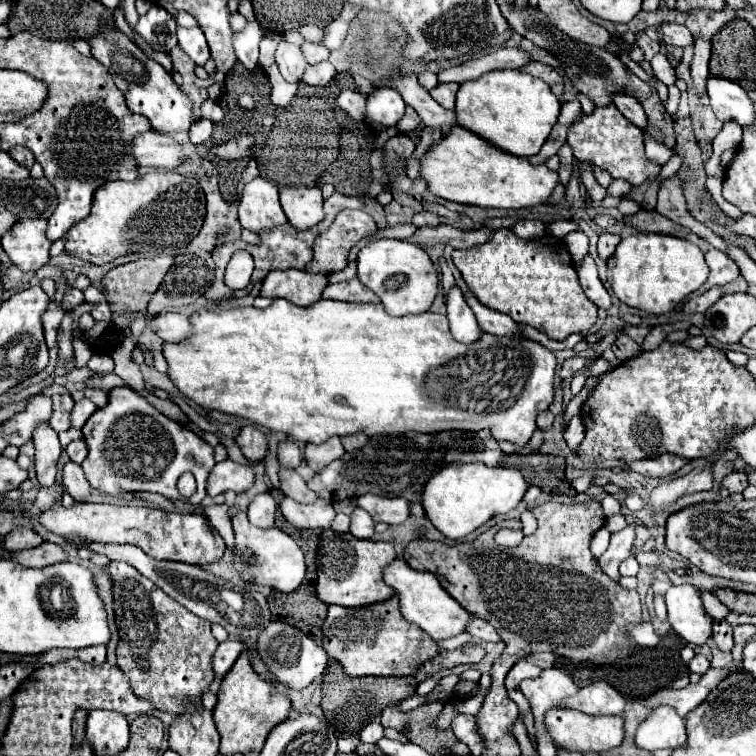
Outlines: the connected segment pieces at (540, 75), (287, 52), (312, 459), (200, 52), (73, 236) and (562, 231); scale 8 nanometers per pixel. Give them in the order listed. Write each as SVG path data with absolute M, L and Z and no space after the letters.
M531 61L523 71L529 73L529 75L535 75L537 79L543 79L551 87L551 91L555 91L555 95L561 99L561 95L563 95L563 77L553 67L543 65L539 61Z
M287 41L277 45L275 63L279 65L281 75L291 83L301 81L301 75L303 75L305 67L307 67L307 61L305 61L299 45L293 45L293 43L287 43Z
M331 437L329 441L319 443L319 445L315 445L315 443L305 445L305 461L309 463L309 467L315 473L321 471L323 467L327 467L331 461L335 461L343 453L345 453L345 449L343 449L339 437Z
M179 27L179 29L177 29L177 37L179 37L181 49L183 49L197 65L205 65L205 61L209 59L209 45L207 45L207 39L205 39L203 31L201 31L199 27L195 27L195 29Z
M153 171L137 177L137 181L107 181L93 195L93 213L85 221L79 221L69 229L65 239L65 253L89 261L93 265L105 265L115 257L149 251L149 249L183 249L201 229L205 219L205 193L197 179L179 175L175 171Z
M553 221L549 223L549 231L555 235L555 237L565 237L567 233L571 231L581 231L581 227L575 223L575 221Z

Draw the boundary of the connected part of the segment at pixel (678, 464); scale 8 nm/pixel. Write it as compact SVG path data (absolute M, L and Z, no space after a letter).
M661 455L661 457L655 457L655 459L645 459L645 461L633 461L629 467L635 471L635 473L641 473L645 477L659 477L659 479L665 479L673 473L677 473L685 463L685 459L677 457L677 455Z

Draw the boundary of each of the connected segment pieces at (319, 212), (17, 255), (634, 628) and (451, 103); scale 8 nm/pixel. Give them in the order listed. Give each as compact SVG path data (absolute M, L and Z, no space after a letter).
M283 187L281 207L295 229L309 229L323 219L323 197L319 187Z
M17 219L17 225L5 233L1 245L9 259L23 271L37 271L49 261L51 241L45 237L47 219Z
M641 621L639 625L629 625L627 633L631 635L631 639L635 643L639 643L641 647L655 647L659 643L659 637L653 631L653 625L649 621Z
M439 83L435 89L431 89L431 97L439 105L443 105L445 109L453 111L455 109L455 93L457 93L457 89L459 89L457 83L443 83L443 85Z

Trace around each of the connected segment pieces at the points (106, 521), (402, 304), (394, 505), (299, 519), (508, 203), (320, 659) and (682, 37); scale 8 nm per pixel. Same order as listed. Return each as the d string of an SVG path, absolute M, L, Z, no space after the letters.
M75 503L71 507L51 507L39 515L39 523L61 537L83 537L101 543L127 543L137 545L153 559L169 559L191 565L209 565L221 561L225 553L225 541L209 525L209 519L201 513L167 513L153 507L117 507Z
M377 239L363 247L357 257L357 275L365 287L369 287L383 303L383 307L395 315L425 313L437 295L437 269L429 255L413 243L399 239Z
M365 493L357 497L357 505L365 509L375 523L383 521L387 525L399 525L409 517L409 503L403 497L379 497L373 493Z
M283 497L283 501L279 503L279 509L291 525L301 527L301 529L315 529L315 527L329 529L331 521L335 517L333 505L325 499L317 499L315 503L303 505L289 497Z
M453 125L439 143L433 143L425 155L419 159L421 163L421 179L427 183L427 189L441 199L463 203L463 205L477 205L477 207L491 207L491 209L521 209L545 203L557 185L557 173L549 171L545 165L529 165L525 157L515 157L503 153L501 149L493 147L485 139L477 137L475 133Z
M271 621L261 631L261 637L257 637L257 649L263 663L267 665L267 671L275 677L275 681L289 689L303 689L309 683L317 681L323 675L329 661L323 647L315 645L315 641L309 635L283 621Z
M661 23L659 29L657 29L657 33L659 33L659 39L665 45L673 45L673 47L693 45L691 31L685 25L679 25L679 23Z

